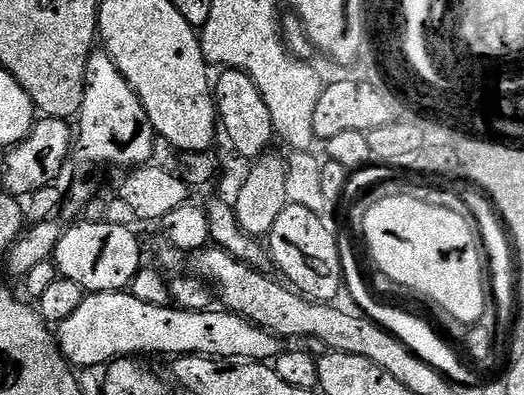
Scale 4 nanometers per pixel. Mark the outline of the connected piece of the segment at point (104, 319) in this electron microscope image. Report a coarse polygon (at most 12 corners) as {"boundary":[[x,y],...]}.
{"boundary":[[88,293],[59,322],[69,365],[120,357],[268,363],[282,341],[223,307]]}

